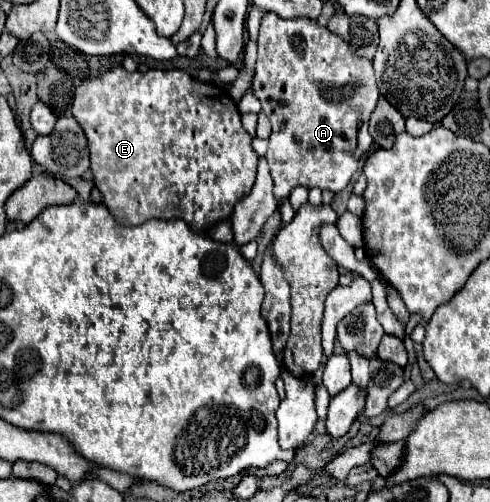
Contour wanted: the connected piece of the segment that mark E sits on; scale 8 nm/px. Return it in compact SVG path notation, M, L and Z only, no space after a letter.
M121 65L105 71L97 79L87 79L75 89L73 97L73 117L79 121L83 127L87 139L89 139L89 153L91 153L91 171L95 185L103 193L103 203L109 207L109 211L119 217L119 221L125 221L129 225L141 225L149 219L183 219L189 223L191 229L195 231L209 231L213 221L225 219L231 215L233 205L239 197L247 195L255 183L255 173L257 173L257 155L251 149L251 137L241 125L241 115L233 99L227 95L225 89L213 85L213 83L203 83L193 79L189 73L181 69L149 69L145 73L127 73Z

